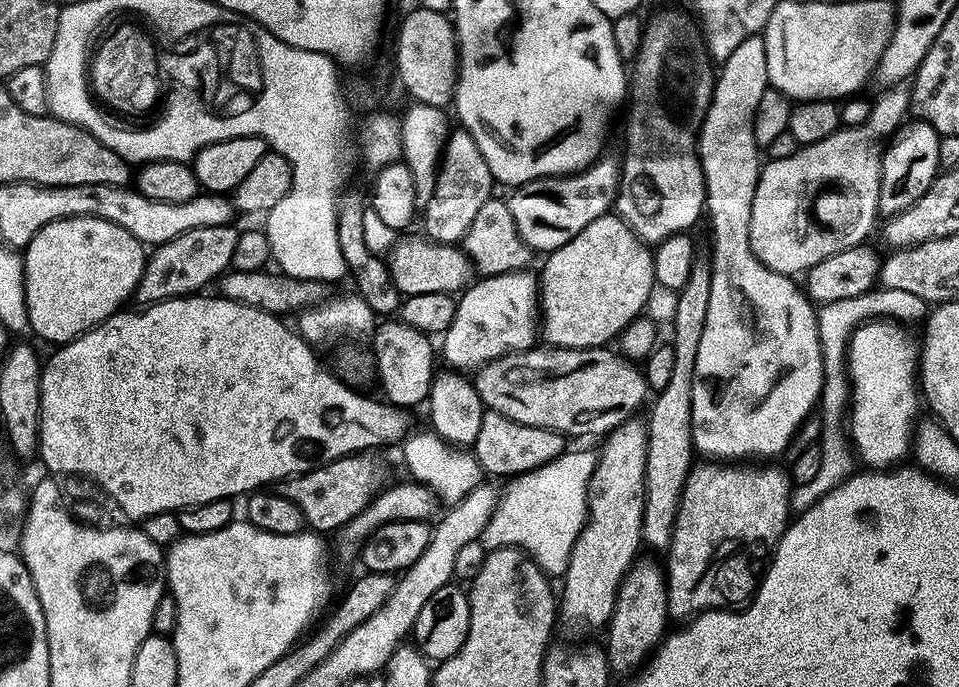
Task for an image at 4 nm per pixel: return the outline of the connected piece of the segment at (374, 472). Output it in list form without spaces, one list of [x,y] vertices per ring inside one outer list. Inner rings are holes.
[[[357,454],[344,456],[329,464],[311,468],[279,485],[279,492],[298,510],[302,510],[305,525],[317,534],[335,533],[354,514],[358,514],[385,487],[384,464],[376,454]]]

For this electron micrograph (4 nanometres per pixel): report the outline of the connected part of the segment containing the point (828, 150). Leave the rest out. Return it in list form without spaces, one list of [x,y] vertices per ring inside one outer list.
[[[892,86],[881,92],[884,93],[875,98],[866,122],[856,127],[841,126],[834,134],[822,138],[822,142],[800,146],[790,158],[769,159],[761,167],[750,214],[750,246],[768,269],[798,276],[818,266],[822,258],[830,258],[830,254],[838,254],[838,250],[850,250],[869,239],[880,211],[882,145],[905,123],[910,112],[907,87]]]

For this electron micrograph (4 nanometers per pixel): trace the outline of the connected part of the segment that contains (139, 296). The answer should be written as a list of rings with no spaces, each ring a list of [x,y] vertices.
[[[232,224],[202,226],[186,230],[165,244],[155,245],[147,257],[147,264],[136,288],[135,299],[141,305],[157,304],[159,300],[173,300],[175,296],[199,293],[208,283],[219,281],[232,268],[236,247],[240,244],[240,232]]]

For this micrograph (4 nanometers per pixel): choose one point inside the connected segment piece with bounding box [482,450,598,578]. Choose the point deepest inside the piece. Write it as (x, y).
(543, 511)

